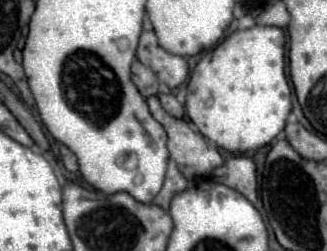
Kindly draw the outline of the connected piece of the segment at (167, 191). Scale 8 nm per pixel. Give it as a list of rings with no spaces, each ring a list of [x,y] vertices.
[[[171,159],[171,161],[169,161],[169,167],[167,167],[167,177],[165,177],[163,189],[159,191],[159,195],[155,197],[153,203],[167,211],[167,209],[169,209],[169,201],[171,201],[171,197],[173,197],[175,193],[181,193],[185,187],[187,187],[187,181],[185,181],[185,177],[181,175],[181,171],[177,169],[175,161]]]

